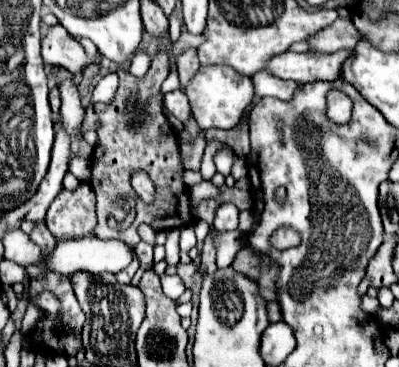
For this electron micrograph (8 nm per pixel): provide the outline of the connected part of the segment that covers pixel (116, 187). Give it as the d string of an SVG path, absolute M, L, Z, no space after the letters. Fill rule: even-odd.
M160 49L156 57L152 59L152 65L148 73L140 79L130 75L124 69L118 69L116 75L120 77L118 91L114 95L112 103L94 103L94 113L98 115L98 143L92 151L92 177L90 185L96 193L96 237L98 239L118 239L130 245L132 249L140 243L140 237L136 233L140 223L150 225L154 231L170 231L178 227L186 227L192 221L206 221L212 225L214 211L220 203L234 203L240 211L252 209L252 197L248 191L230 191L226 185L220 187L220 193L216 199L202 199L198 205L192 205L190 191L186 189L186 183L182 179L184 165L180 155L180 143L178 135L174 131L174 125L170 123L168 115L162 107L162 81L168 77L168 53L166 49ZM134 171L146 171L150 179L156 185L156 201L152 205L144 205L130 187L130 175ZM114 197L134 197L136 199L136 219L126 231L116 231L108 225L110 217L110 203Z

